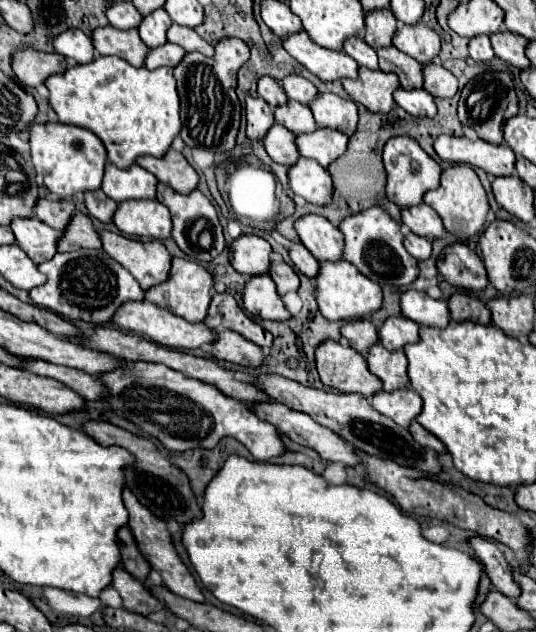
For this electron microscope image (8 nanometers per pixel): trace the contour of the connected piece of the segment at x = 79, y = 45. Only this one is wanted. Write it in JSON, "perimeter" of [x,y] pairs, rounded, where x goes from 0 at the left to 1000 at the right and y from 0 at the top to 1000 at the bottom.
{"perimeter":[[[147,44],[121,47],[118,54],[103,57],[99,76],[106,85],[121,89],[125,95],[136,95],[144,101],[162,101],[177,92],[177,76],[170,70],[170,60],[151,51]]]}

